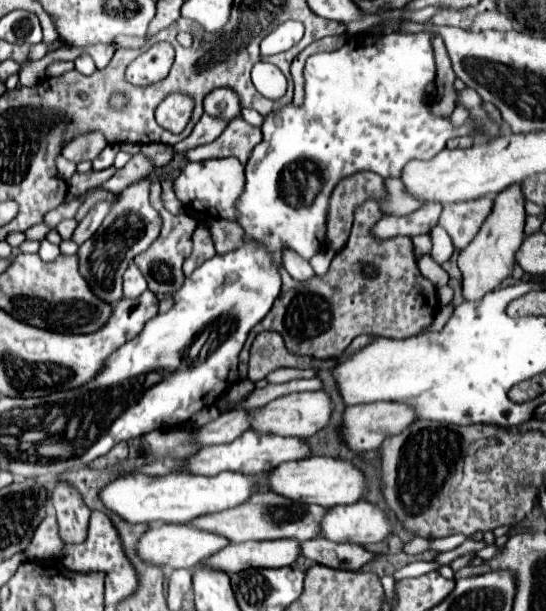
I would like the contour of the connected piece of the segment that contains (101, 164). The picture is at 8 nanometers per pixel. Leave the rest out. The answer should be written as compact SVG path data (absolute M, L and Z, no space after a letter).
M109 144L95 160L93 160L93 170L105 170L109 166L113 166L113 160L115 160L115 154L119 152L119 146L117 144Z

